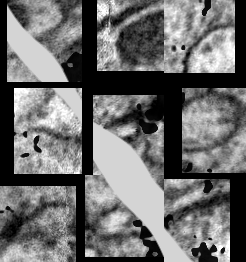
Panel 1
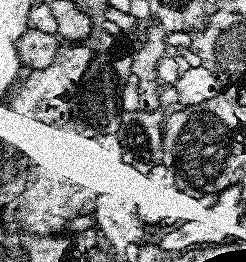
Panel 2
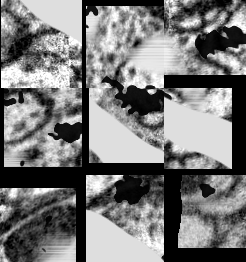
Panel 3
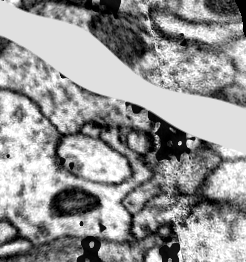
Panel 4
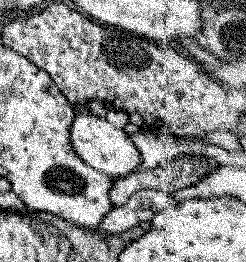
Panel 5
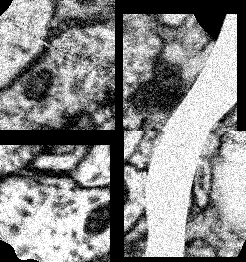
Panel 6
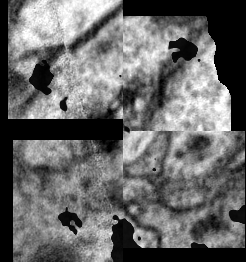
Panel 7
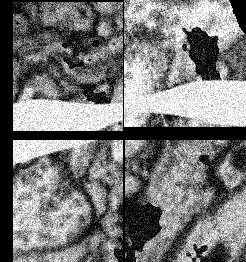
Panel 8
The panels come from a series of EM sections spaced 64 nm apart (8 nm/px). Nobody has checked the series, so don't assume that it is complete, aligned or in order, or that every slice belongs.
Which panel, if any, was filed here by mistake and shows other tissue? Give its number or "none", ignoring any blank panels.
2

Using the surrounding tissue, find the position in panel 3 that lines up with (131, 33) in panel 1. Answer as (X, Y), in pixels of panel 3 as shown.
(22, 239)

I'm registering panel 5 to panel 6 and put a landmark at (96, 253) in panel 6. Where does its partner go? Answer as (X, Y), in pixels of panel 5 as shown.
(29, 199)

